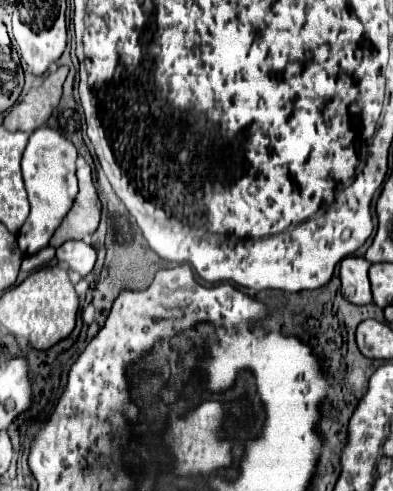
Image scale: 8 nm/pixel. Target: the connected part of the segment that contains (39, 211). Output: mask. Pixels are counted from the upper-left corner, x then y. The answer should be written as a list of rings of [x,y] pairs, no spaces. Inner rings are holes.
[[[43,126],[43,128],[37,128],[29,136],[29,144],[23,152],[21,168],[23,168],[25,190],[29,194],[31,214],[17,234],[19,248],[25,256],[31,256],[31,254],[39,252],[41,248],[45,248],[49,244],[49,238],[53,236],[55,228],[61,224],[63,216],[71,210],[71,204],[75,202],[75,196],[77,196],[75,160],[77,160],[77,150],[75,150],[73,142],[69,142],[57,130]]]

